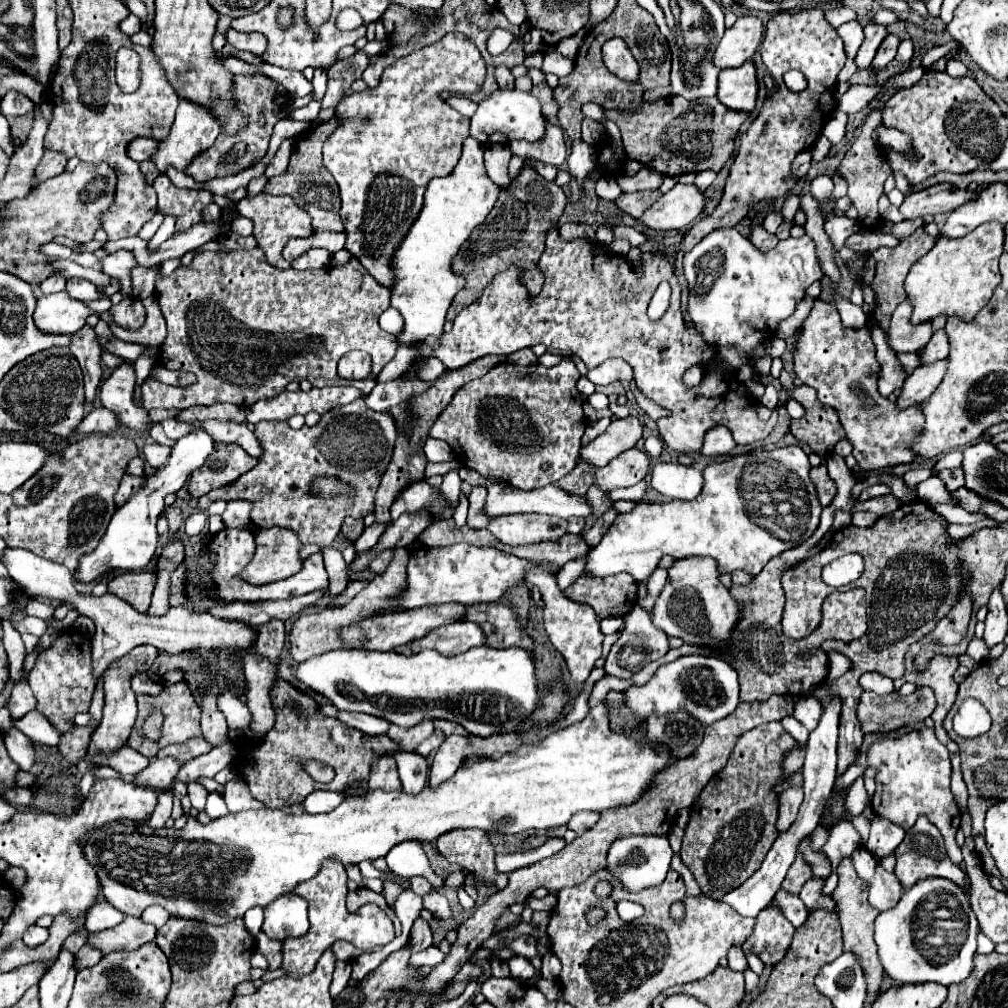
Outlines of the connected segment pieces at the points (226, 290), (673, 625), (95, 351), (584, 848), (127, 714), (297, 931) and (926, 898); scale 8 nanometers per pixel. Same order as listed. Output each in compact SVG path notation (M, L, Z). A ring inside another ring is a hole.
M256 247L252 251L230 251L228 255L218 255L216 251L202 251L194 257L194 261L188 265L188 267L178 267L172 275L168 277L158 277L156 279L156 291L154 291L154 297L158 299L158 305L162 309L162 315L168 323L168 337L166 341L162 343L162 361L164 367L168 369L182 369L182 371L192 371L196 375L196 383L194 387L170 387L170 385L164 385L160 381L154 381L154 379L146 379L146 383L142 385L142 395L144 395L144 407L150 411L150 409L186 409L190 405L214 405L214 403L234 403L242 409L248 409L252 407L256 401L260 399L270 399L274 395L280 395L282 391L286 391L286 385L288 383L300 383L304 379L308 379L314 387L326 387L326 385L352 385L352 387L358 387L364 395L368 395L372 391L372 387L376 385L374 383L374 377L382 371L382 367L394 357L396 349L398 349L398 343L394 343L394 335L382 331L378 327L378 317L388 309L390 305L390 289L380 285L364 267L362 263L358 263L358 259L350 259L346 265L342 267L322 267L322 269L306 269L306 271L298 271L298 269L276 269L272 267L262 249ZM352 349L362 349L366 351L370 357L372 357L372 377L370 379L364 379L364 381L348 381L348 379L342 379L338 377L336 373L336 365L340 361L340 357Z
M710 557L674 559L672 567L668 569L668 581L654 603L652 623L666 635L680 637L686 643L706 643L706 647L722 647L722 643L726 643L726 639L730 637L730 631L736 621L738 621L738 603L730 597L728 589L722 585L716 561Z
M84 325L80 331L72 335L70 341L70 353L78 359L82 373L84 373L84 385L86 385L86 401L94 401L96 389L100 387L102 369L100 369L100 343L96 339L94 327Z
M772 695L768 701L762 701L762 703L760 701L740 703L738 711L734 711L734 715L728 715L726 719L720 719L718 723L712 723L710 727L706 727L704 741L692 755L688 755L684 759L678 759L676 763L672 763L662 773L662 779L658 779L658 783L662 783L662 787L658 787L658 791L650 791L650 795L646 795L646 799L640 799L638 803L634 803L634 807L622 807L624 811L606 811L606 813L602 813L600 821L590 831L586 831L582 837L576 837L560 853L556 853L556 855L552 855L548 859L542 859L542 861L538 861L534 865L512 871L508 875L510 883L506 885L506 889L496 891L482 907L478 907L458 927L458 939L454 941L452 951L448 953L448 957L446 957L446 961L442 965L432 969L432 973L428 975L428 983L426 983L422 993L442 991L446 987L446 983L458 973L458 969L468 961L472 951L476 951L480 947L480 943L486 941L494 933L498 917L510 905L524 903L524 899L538 887L546 887L548 891L560 891L564 887L576 887L576 885L584 883L586 877L590 877L598 869L604 869L606 867L606 851L608 851L610 843L614 841L614 837L618 837L618 835L642 835L642 833L668 835L670 827L676 823L676 813L680 809L684 809L684 807L692 807L694 801L698 799L700 791L712 779L712 775L722 771L728 757L732 755L732 749L734 749L738 737L744 735L746 731L758 727L758 725L770 723L770 721L782 721L784 717L792 715L796 701L798 701L798 697L794 697L794 695Z
M142 645L142 647L136 647L134 651L130 651L130 655L114 661L106 675L104 675L104 691L106 691L106 705L104 705L104 717L102 717L102 723L100 727L92 733L90 737L90 743L88 743L88 757L92 755L110 755L114 753L116 749L124 747L128 737L130 737L130 731L134 727L134 721L136 721L136 695L134 691L130 689L130 677L134 673L140 673L140 671L148 671L156 659L156 647L152 645Z
M288 895L276 899L270 903L270 907L264 909L264 925L262 931L266 931L270 937L282 941L286 937L298 937L308 931L308 905L300 897L300 923L298 923L298 905L296 899L290 899Z
M928 877L928 879L920 879L910 889L906 889L896 907L892 907L888 911L882 911L876 917L874 939L876 939L876 945L878 945L880 963L882 963L884 971L894 981L898 981L898 983L936 981L940 985L950 985L950 983L960 983L962 979L966 979L970 975L970 971L974 967L972 965L972 955L976 951L976 935L978 935L978 931L980 931L980 927L978 927L976 915L974 915L974 911L970 907L968 893L950 879ZM948 899L954 899L956 905L958 905L956 909L950 909L950 915L948 915L948 911L940 911L940 909L944 909L944 903Z

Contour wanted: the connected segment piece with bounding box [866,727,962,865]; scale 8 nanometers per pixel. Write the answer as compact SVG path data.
M918 729L918 731L910 731L910 733L904 733L902 737L898 739L882 739L878 743L872 743L868 747L868 767L874 767L876 769L876 793L874 793L874 799L872 799L872 809L876 815L904 827L906 831L916 823L916 819L920 815L926 815L930 823L934 823L938 827L938 831L942 833L944 837L944 845L946 845L946 853L948 857L960 865L962 863L962 853L960 853L960 847L956 845L956 831L960 827L960 809L952 797L952 791L950 791L950 755L948 755L948 749L936 739L934 735L934 729Z

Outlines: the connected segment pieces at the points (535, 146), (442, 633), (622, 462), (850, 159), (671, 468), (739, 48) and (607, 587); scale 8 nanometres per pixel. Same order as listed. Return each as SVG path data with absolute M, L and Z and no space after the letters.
M546 121L546 137L542 141L514 141L510 143L510 149L514 155L520 155L524 159L524 165L530 165L526 159L538 159L542 163L550 163L554 167L560 167L566 161L566 141L564 131L558 125L552 125Z
M462 621L450 627L440 627L438 631L434 631L434 635L426 635L414 643L396 647L394 651L402 655L414 655L426 647L442 655L460 655L462 651L468 651L468 647L474 645L486 645L486 633L478 623Z
M628 449L616 459L612 459L606 467L596 471L594 483L604 491L612 491L618 487L636 485L650 473L650 455L640 449Z
M874 107L870 111L870 115L866 117L866 121L864 121L864 127L862 127L860 137L852 143L852 147L846 151L846 155L844 155L842 163L840 163L840 173L848 181L848 197L850 197L852 205L858 209L858 221L864 227L872 227L874 223L876 223L876 227L880 225L882 219L880 219L880 213L878 213L878 197L884 191L886 177L892 173L890 167L884 161L882 151L876 147L876 143L872 139L874 127L878 127L880 121L882 121L882 107Z
M656 463L650 477L652 489L668 499L694 499L700 495L704 477L702 471L694 467L684 467L676 463Z
M756 15L738 17L738 21L726 29L720 45L714 51L712 63L726 67L740 67L744 61L752 59L756 49L764 39L764 23Z
M614 575L610 579L576 579L566 595L578 603L586 603L600 617L624 617L638 603L638 583L630 575Z

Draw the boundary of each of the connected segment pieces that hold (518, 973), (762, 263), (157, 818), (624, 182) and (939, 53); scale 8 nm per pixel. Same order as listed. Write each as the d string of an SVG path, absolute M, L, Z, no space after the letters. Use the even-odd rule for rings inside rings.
M514 955L514 957L506 959L506 963L508 963L508 969L510 969L512 977L518 977L518 979L526 981L532 975L536 975L536 969L532 967L532 963L526 957L522 957L522 955Z
M730 227L712 231L692 251L684 255L684 275L690 289L688 315L700 337L718 351L722 349L722 345L728 345L744 355L750 355L760 343L766 341L766 329L770 329L770 337L774 337L778 323L788 319L796 311L796 305L806 297L806 289L812 283L824 279L814 253L814 241L808 235L800 239L788 237L784 241L778 241L772 251L762 253L752 245L750 239Z
M166 791L158 796L158 805L154 813L150 816L146 824L154 829L164 827L166 821L170 819L170 811L172 811L172 801L174 801L174 793Z
M642 168L641 171L633 177L620 175L620 173L616 173L614 177L616 177L620 189L626 191L626 193L632 193L632 191L657 190L664 178L662 174L650 168Z
M946 43L946 45L942 45L942 47L932 47L932 49L922 57L922 63L924 63L926 67L930 67L934 61L938 61L940 57L946 57L948 53L950 53L948 43Z

